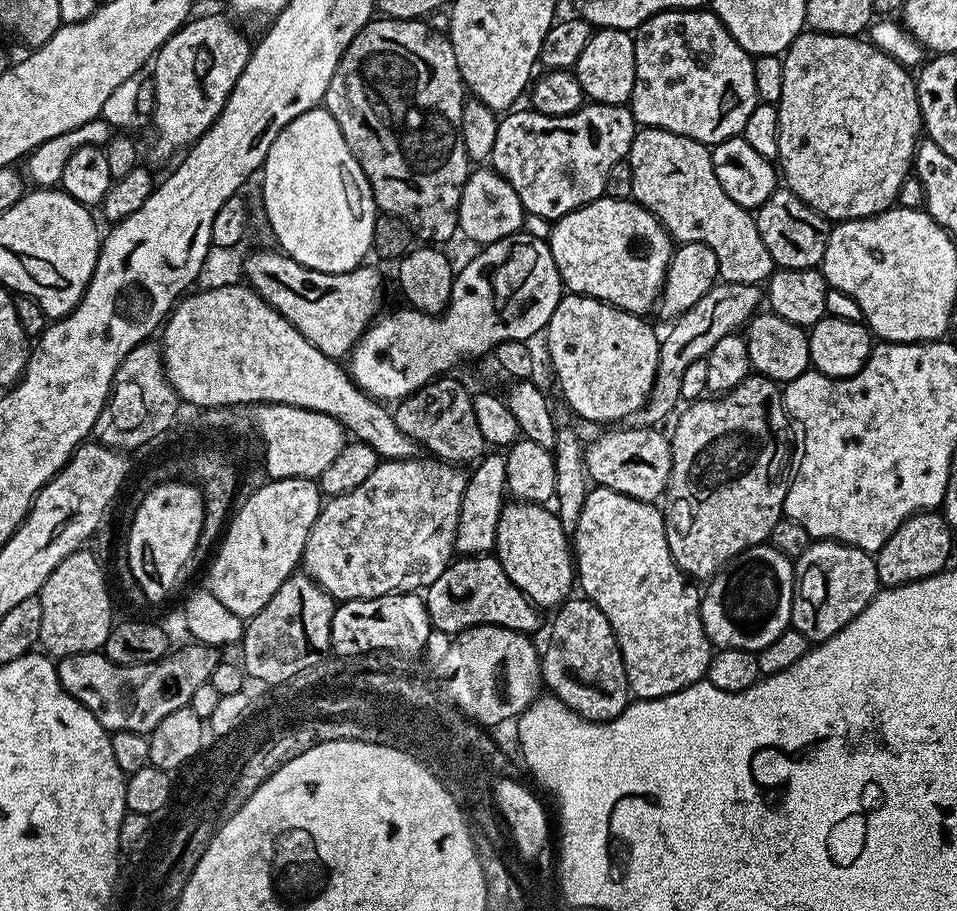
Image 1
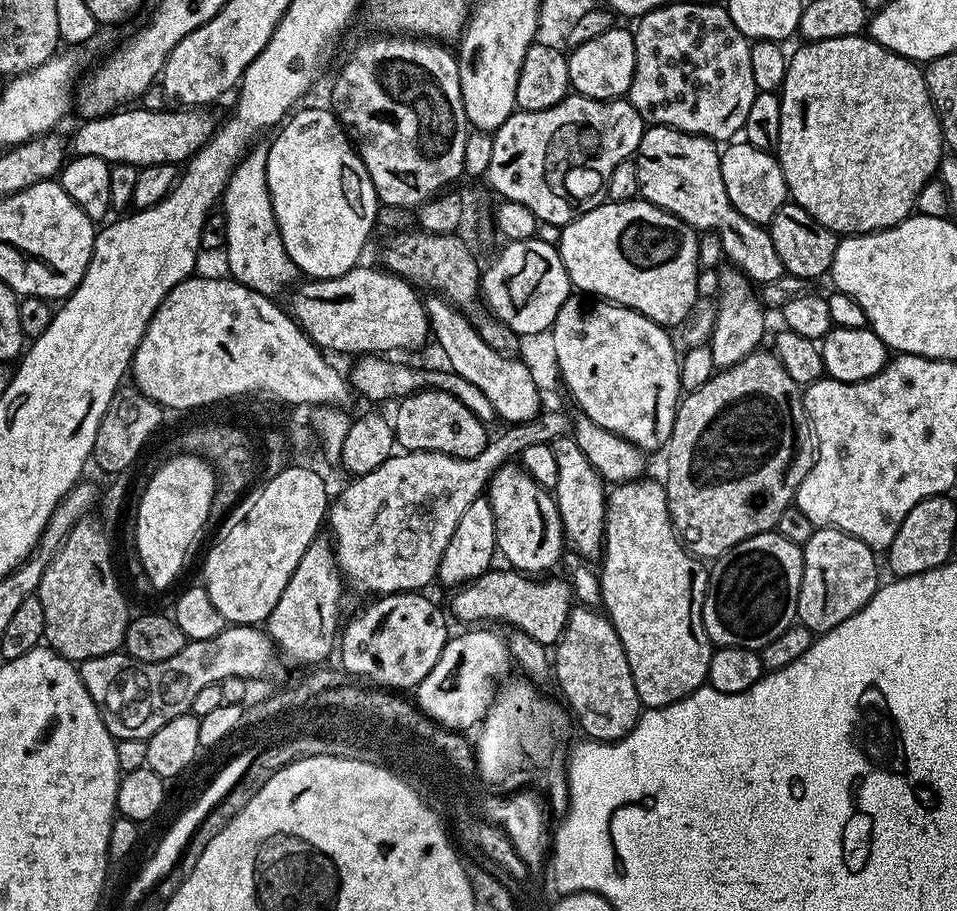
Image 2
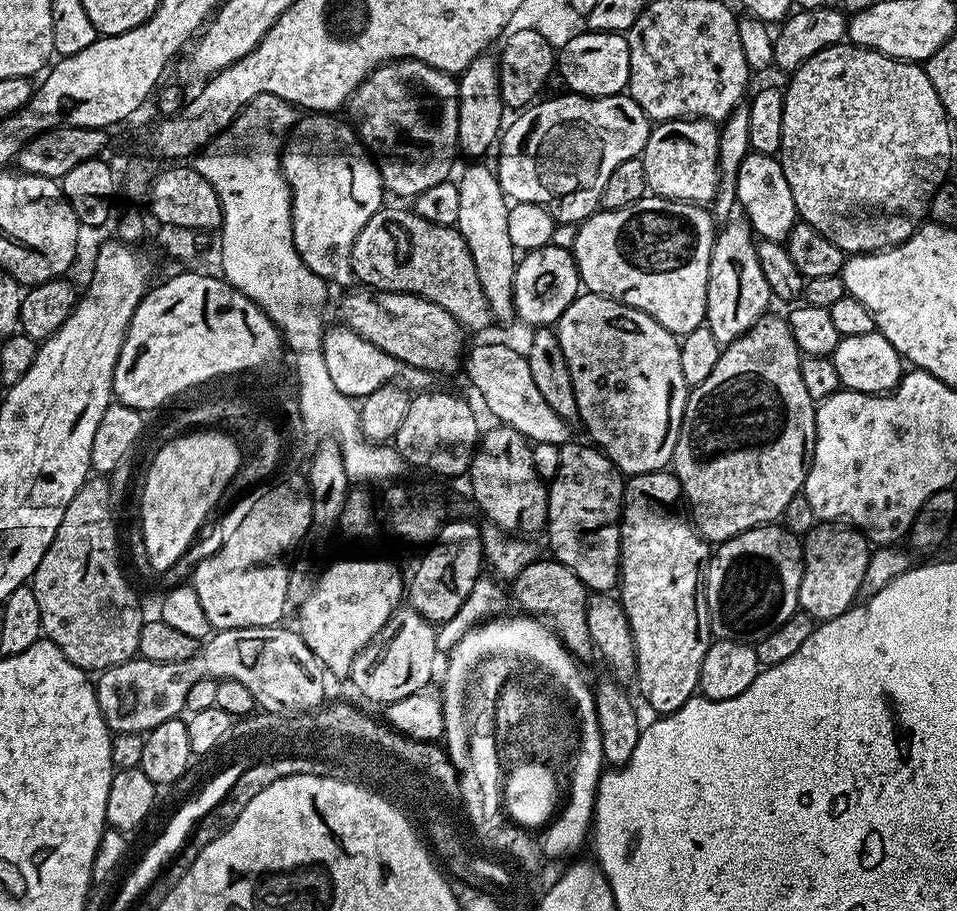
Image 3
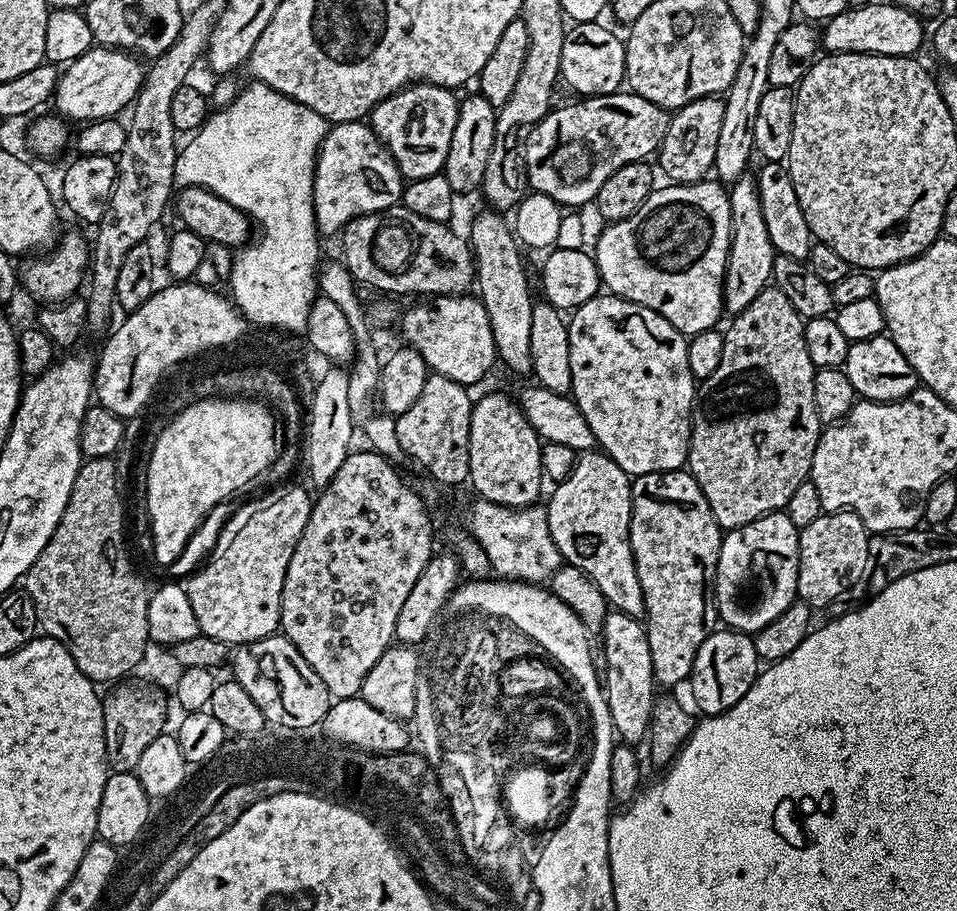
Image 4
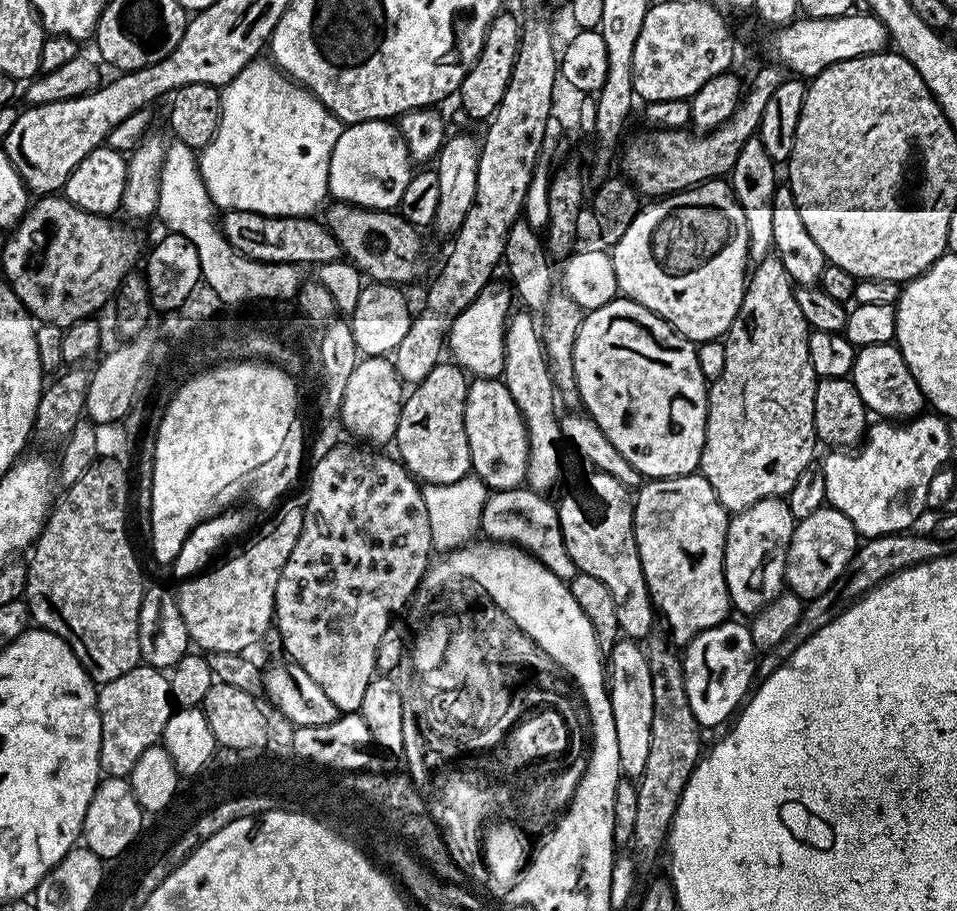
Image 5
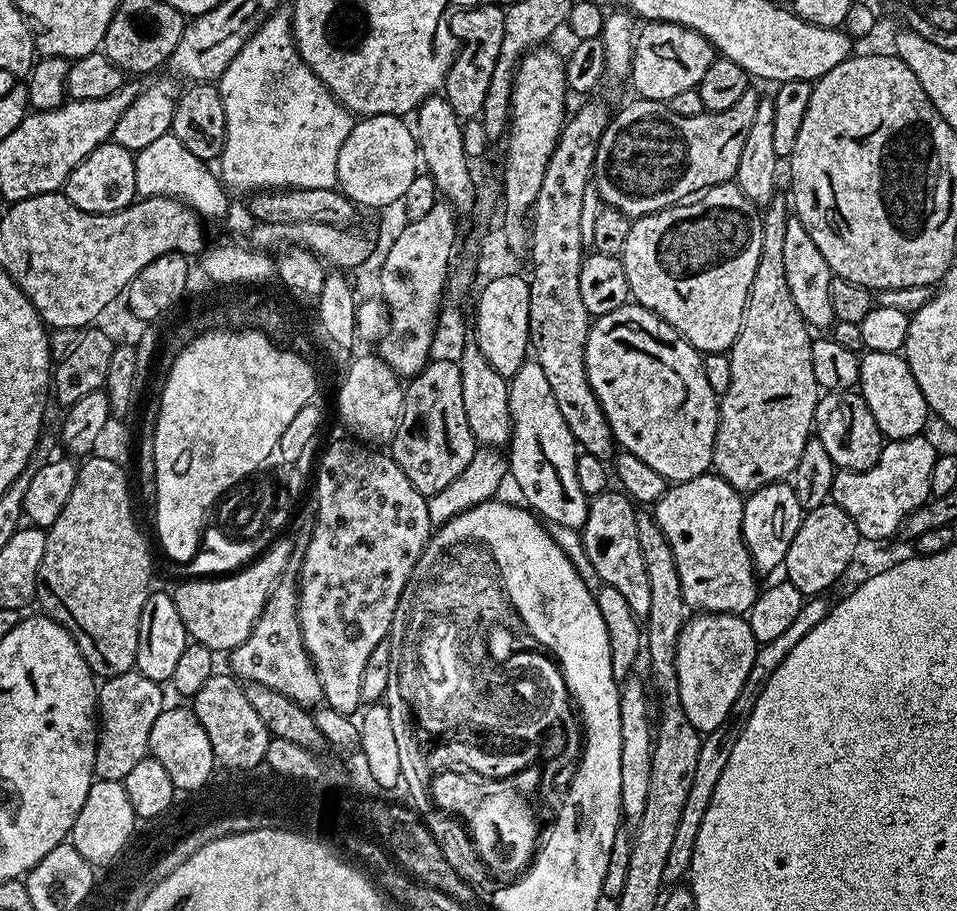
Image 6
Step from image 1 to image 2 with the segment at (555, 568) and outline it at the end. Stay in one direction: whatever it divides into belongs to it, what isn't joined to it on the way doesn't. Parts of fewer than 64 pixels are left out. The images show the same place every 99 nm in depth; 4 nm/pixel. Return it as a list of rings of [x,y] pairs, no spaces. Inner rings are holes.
[[[505,462],[492,473],[486,495],[494,514],[496,550],[509,560],[511,567],[525,574],[548,574],[556,563],[560,564],[566,552],[564,527],[560,511],[549,489],[538,486],[534,478],[519,463]]]

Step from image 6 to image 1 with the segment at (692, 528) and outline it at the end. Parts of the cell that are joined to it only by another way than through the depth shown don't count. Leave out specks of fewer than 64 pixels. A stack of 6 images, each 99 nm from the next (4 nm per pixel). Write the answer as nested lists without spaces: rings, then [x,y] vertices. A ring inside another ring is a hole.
[[[593,487],[581,510],[574,535],[574,568],[578,573],[579,591],[600,608],[608,608],[605,616],[619,640],[627,685],[631,695],[641,700],[669,696],[691,684],[701,683],[708,675],[714,655],[714,645],[700,621],[697,597],[684,589],[685,573],[677,566],[668,545],[668,533],[664,531],[665,513],[656,507],[647,500],[635,500],[609,488]]]

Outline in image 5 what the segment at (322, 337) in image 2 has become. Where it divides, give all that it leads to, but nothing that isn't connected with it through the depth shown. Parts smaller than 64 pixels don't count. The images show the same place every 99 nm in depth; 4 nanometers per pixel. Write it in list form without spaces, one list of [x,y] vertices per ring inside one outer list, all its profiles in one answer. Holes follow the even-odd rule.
[[[493,282],[453,318],[446,335],[447,351],[452,351],[451,359],[476,378],[495,380],[504,370],[504,325],[513,311],[514,296],[507,287]],[[508,292],[509,293],[508,293]],[[473,372],[473,373],[472,373]]]

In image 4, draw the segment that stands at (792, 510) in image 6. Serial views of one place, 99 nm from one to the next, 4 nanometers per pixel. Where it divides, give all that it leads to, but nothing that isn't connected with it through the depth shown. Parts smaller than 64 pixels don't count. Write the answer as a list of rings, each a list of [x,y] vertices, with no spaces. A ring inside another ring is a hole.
[[[787,511],[771,512],[741,528],[723,533],[716,567],[716,615],[725,629],[755,634],[762,626],[770,626],[786,606],[797,599],[800,569],[800,529],[790,522]]]

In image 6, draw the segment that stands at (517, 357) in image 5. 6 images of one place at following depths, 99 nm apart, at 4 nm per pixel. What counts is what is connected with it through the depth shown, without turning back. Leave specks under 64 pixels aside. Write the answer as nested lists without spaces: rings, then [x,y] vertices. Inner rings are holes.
[[[534,358],[525,359],[524,365],[510,377],[508,405],[512,411],[512,434],[506,463],[510,480],[524,495],[523,503],[549,525],[583,529],[590,498],[578,486],[578,445],[558,410],[558,402],[554,402],[550,381]]]

